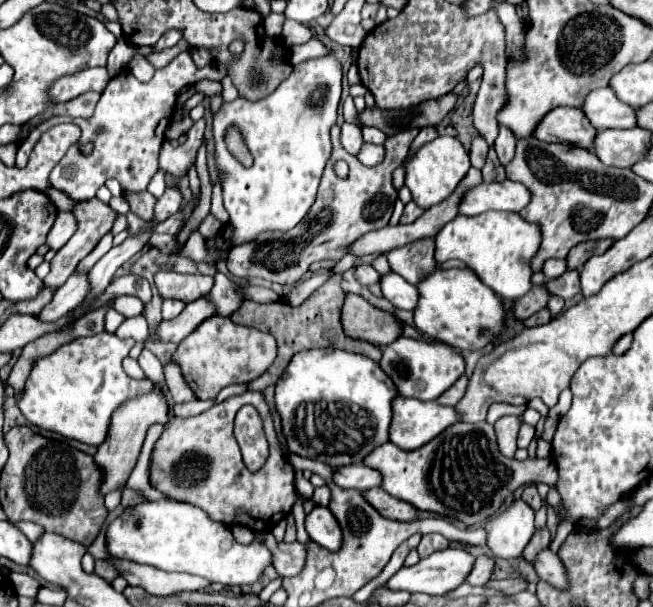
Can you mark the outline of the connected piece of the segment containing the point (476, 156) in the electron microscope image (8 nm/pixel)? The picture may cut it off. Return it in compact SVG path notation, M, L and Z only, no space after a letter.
M480 138L480 142L472 142L472 152L470 152L470 160L474 168L482 168L486 162L486 154L488 154L488 142L484 138Z

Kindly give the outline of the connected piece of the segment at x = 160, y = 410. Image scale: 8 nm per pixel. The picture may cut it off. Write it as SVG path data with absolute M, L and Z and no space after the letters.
M160 382L160 384L156 384L156 392L146 394L144 398L136 398L132 402L126 402L116 412L116 416L112 416L112 434L108 434L104 444L98 446L98 452L94 456L94 464L102 472L102 482L100 482L100 494L102 496L126 486L126 482L128 482L128 478L130 478L130 474L138 462L138 456L140 456L148 428L156 422L166 424L172 418L172 406L174 406L174 402L168 394L168 388L164 382Z

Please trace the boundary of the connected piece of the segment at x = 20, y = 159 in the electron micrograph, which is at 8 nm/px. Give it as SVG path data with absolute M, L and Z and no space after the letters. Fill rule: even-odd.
M190 50L180 52L170 64L164 68L156 70L154 78L146 84L138 82L132 72L124 70L118 76L114 76L106 90L102 92L96 110L92 118L70 118L70 116L54 116L42 124L38 124L28 138L24 138L18 144L18 154L16 154L16 166L24 168L30 150L34 150L38 138L42 132L48 128L60 124L60 122L76 122L82 128L82 138L80 142L68 152L66 158L52 170L50 174L50 186L66 192L74 200L90 200L96 196L98 188L104 186L108 178L116 178L122 184L124 192L144 192L152 174L158 170L158 158L160 158L160 146L164 142L164 132L170 124L170 118L176 108L176 96L178 90L184 86L192 86L198 80L210 78L210 80L221 81L227 74L228 66L219 62L211 62L204 66L202 70L194 66ZM82 144L92 144L90 154L82 154L80 146Z

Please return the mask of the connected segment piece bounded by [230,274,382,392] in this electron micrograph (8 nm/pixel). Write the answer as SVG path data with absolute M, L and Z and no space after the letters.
M330 274L330 278L316 292L312 292L300 306L288 306L284 302L256 304L252 300L244 300L240 304L240 308L230 314L230 320L236 324L242 324L242 326L256 328L256 330L266 330L276 338L276 344L278 344L276 362L260 378L252 380L252 384L248 384L248 388L262 392L264 388L276 384L280 380L280 376L284 374L286 366L290 364L292 356L302 350L312 350L312 348L338 348L338 350L346 350L346 352L354 352L354 354L364 354L364 356L372 358L374 362L380 362L382 350L378 350L376 346L372 346L368 342L350 340L344 336L342 326L340 326L340 306L342 306L340 274Z

